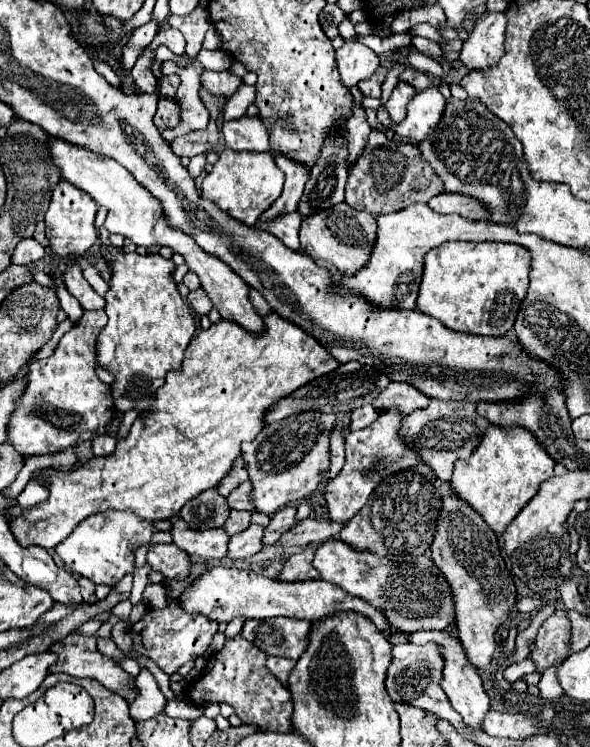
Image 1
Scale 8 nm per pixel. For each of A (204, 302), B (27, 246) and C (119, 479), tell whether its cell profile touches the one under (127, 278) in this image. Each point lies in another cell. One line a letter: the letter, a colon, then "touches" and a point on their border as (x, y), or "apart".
A: touches (188, 304)
B: apart
C: touches (166, 376)

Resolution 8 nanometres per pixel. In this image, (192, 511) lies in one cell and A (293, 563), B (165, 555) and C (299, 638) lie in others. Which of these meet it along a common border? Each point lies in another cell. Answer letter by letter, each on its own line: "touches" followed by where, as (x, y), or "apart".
A: apart
B: apart
C: apart

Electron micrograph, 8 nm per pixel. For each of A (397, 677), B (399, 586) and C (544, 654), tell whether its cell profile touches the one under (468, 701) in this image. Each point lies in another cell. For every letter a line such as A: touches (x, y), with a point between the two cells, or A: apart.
A: touches (442, 678)
B: touches (427, 630)
C: apart

